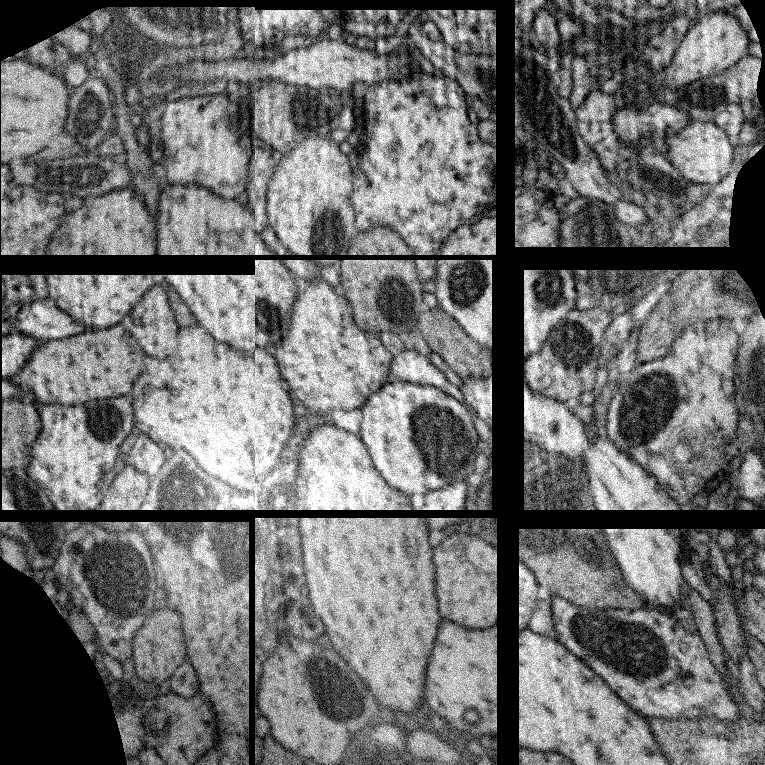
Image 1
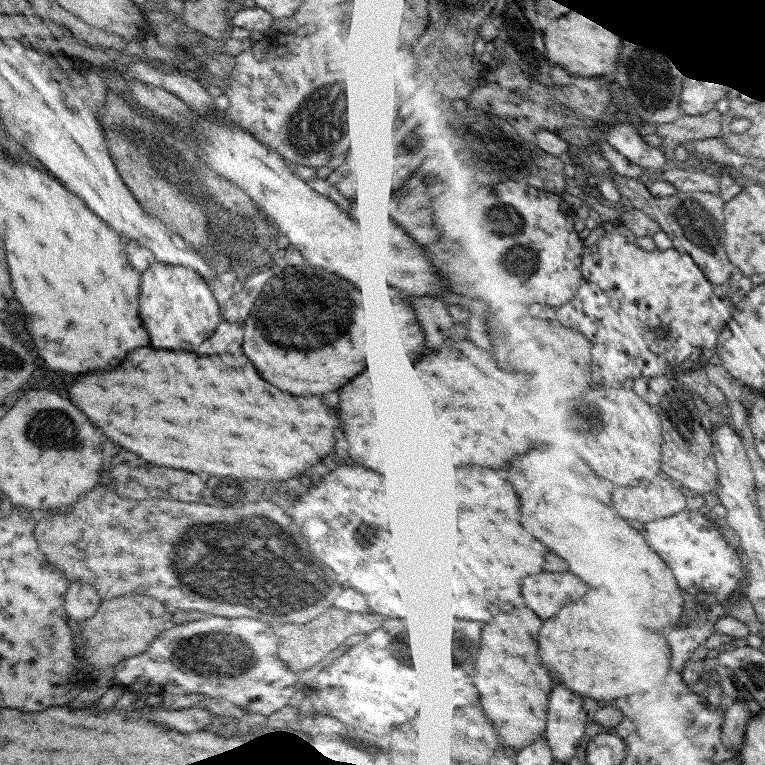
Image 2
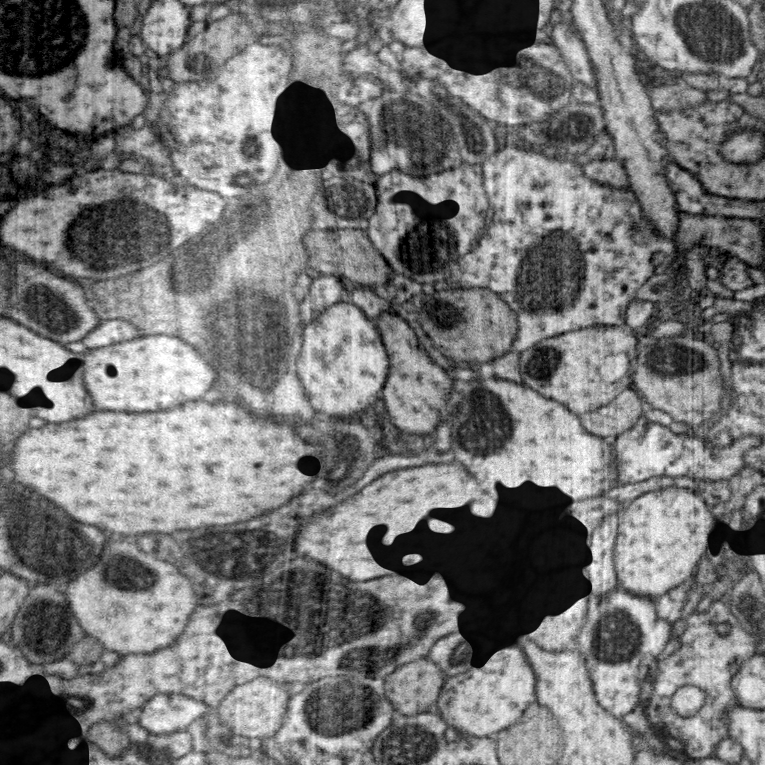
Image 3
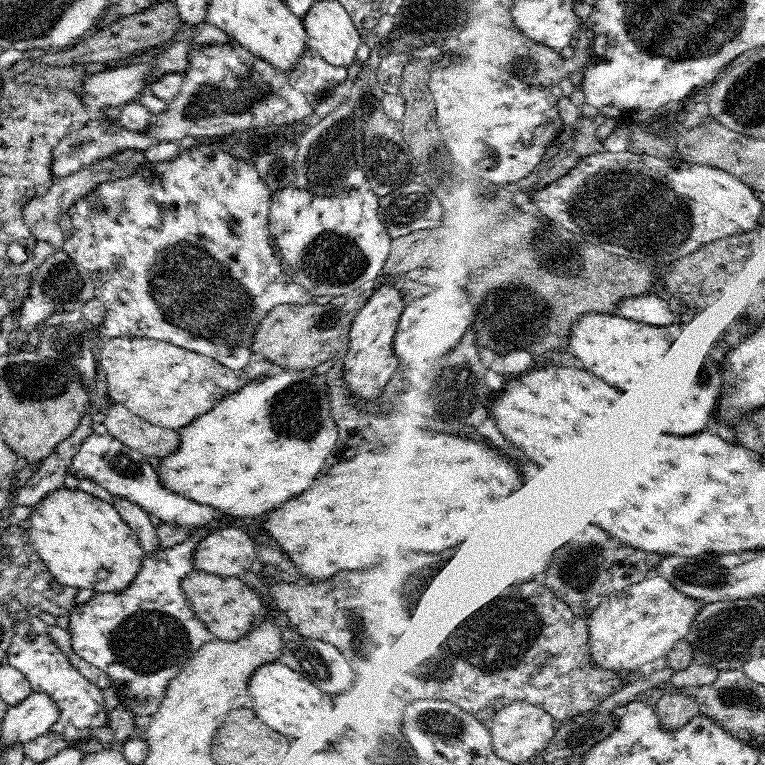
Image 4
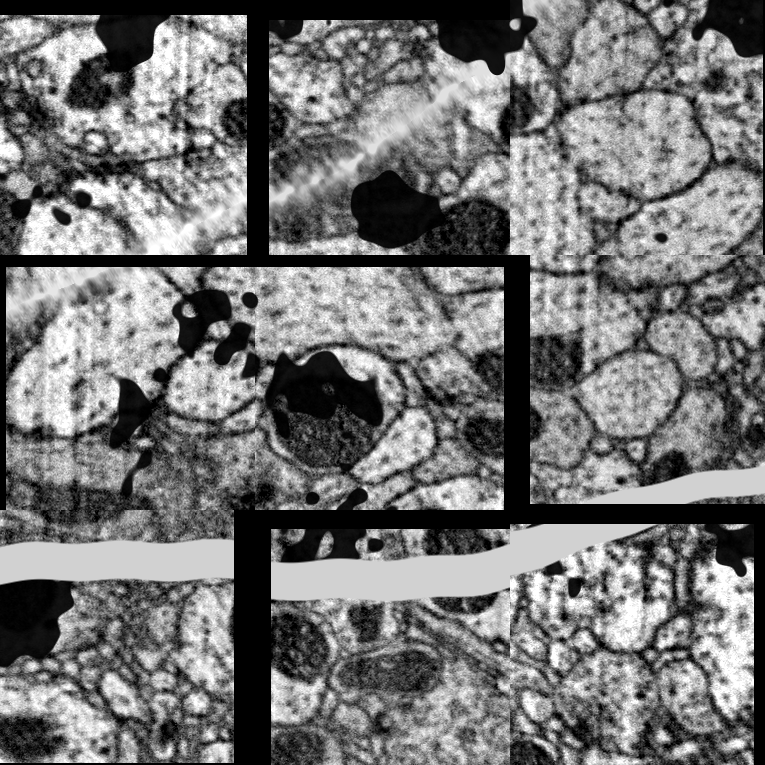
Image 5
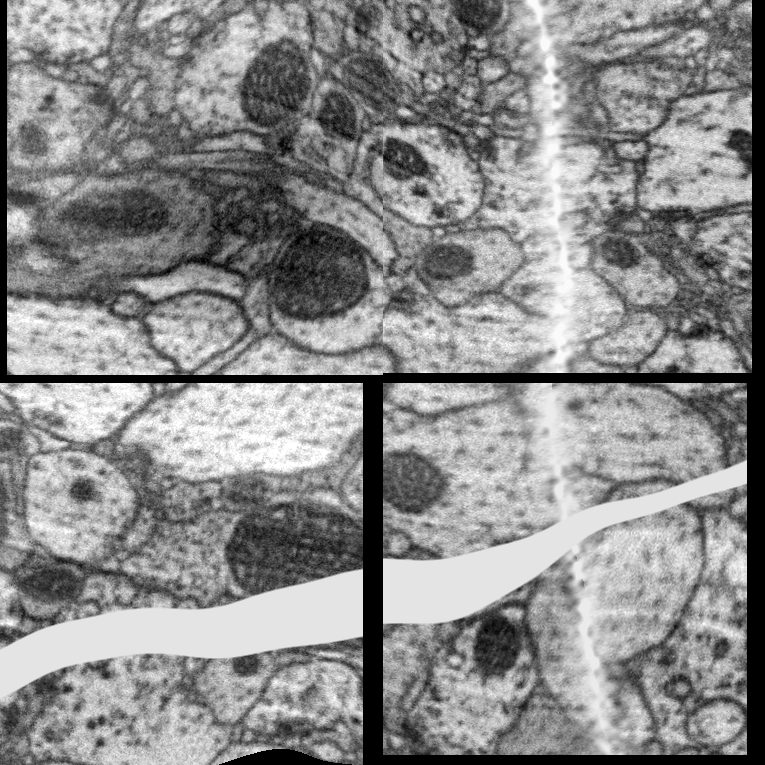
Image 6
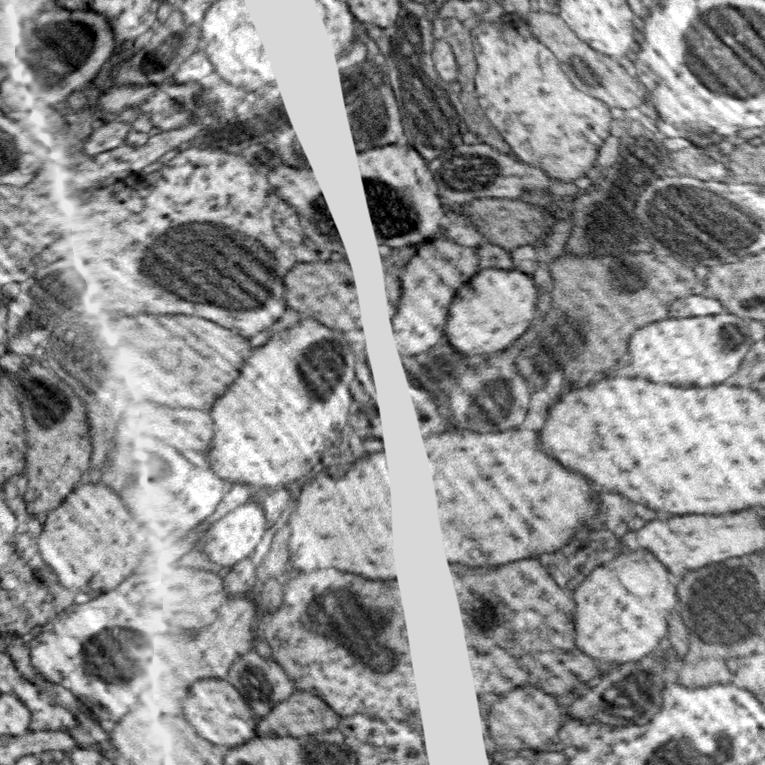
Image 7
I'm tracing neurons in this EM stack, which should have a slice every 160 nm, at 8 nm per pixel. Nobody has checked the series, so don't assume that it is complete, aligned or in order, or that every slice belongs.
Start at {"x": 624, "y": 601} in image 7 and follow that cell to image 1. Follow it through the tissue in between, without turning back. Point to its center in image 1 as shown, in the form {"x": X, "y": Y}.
{"x": 313, "y": 703}

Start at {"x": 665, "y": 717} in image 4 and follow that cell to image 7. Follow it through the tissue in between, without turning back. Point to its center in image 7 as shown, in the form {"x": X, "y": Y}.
{"x": 721, "y": 613}

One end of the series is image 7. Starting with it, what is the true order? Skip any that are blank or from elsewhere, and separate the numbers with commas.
7, 4, 3, 1, 2, 6, 5

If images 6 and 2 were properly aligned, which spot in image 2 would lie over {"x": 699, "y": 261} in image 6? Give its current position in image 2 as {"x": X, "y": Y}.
{"x": 749, "y": 443}

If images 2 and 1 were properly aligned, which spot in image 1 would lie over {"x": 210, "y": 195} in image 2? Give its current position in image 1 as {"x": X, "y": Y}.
{"x": 589, "y": 535}

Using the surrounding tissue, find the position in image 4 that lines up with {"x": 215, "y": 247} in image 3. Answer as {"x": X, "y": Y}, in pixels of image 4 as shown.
{"x": 529, "y": 225}

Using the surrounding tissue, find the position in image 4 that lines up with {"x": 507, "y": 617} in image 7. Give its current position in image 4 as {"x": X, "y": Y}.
{"x": 515, "y": 643}

